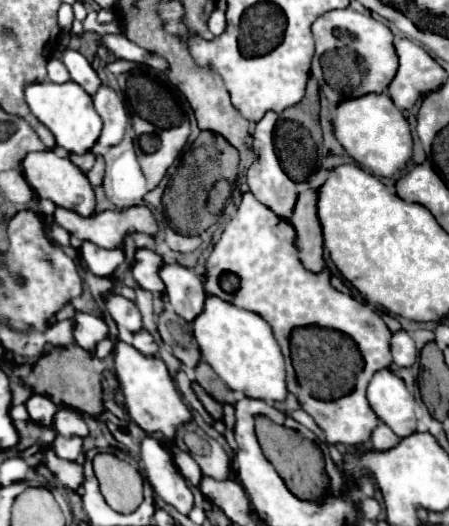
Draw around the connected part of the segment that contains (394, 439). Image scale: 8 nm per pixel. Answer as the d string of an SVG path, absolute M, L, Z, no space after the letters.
M379 423L371 433L371 443L377 451L387 451L399 443L399 437L385 423Z

